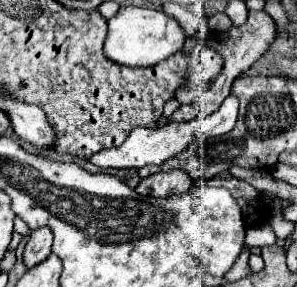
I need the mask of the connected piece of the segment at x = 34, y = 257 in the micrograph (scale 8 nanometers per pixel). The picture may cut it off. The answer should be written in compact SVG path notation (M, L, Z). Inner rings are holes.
M41 228L33 230L27 238L27 244L23 248L23 262L27 268L33 268L35 264L43 262L51 254L51 230Z

